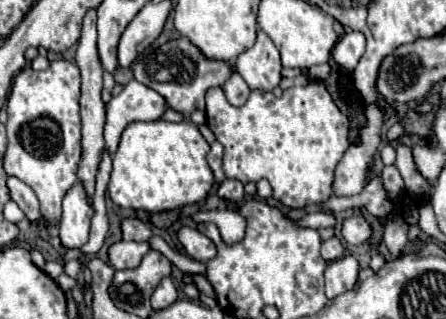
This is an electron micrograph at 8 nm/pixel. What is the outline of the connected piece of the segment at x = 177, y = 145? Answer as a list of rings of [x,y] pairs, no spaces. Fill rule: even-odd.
[[[131,122],[113,154],[109,196],[121,208],[167,212],[197,204],[207,198],[213,186],[213,172],[207,164],[209,144],[193,122]]]

